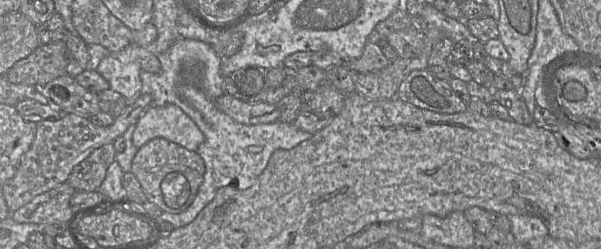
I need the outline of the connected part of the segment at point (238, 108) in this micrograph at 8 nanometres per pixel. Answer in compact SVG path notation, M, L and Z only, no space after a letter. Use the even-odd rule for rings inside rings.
M224 93L214 100L214 104L236 122L245 125L272 123L280 118L277 105L265 101L247 103Z

